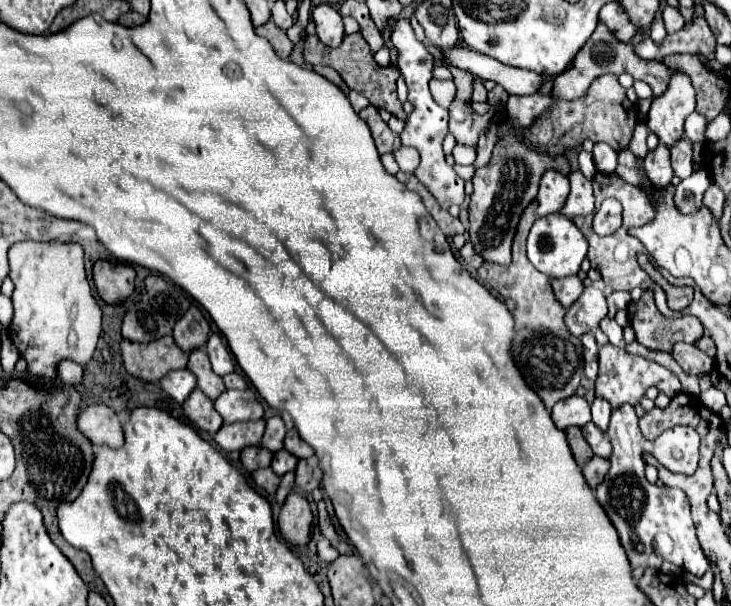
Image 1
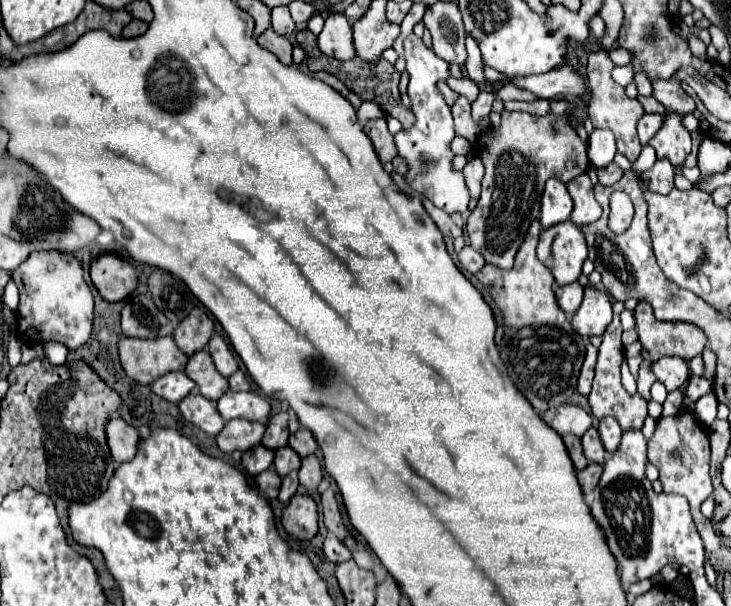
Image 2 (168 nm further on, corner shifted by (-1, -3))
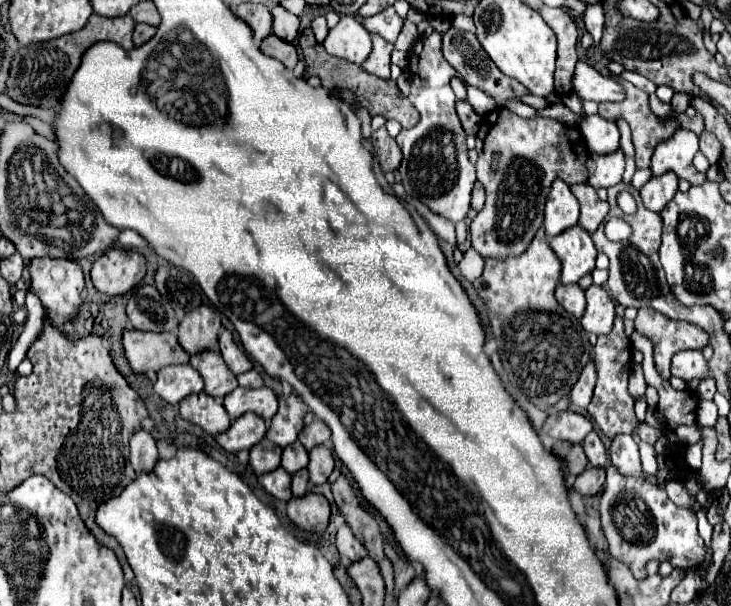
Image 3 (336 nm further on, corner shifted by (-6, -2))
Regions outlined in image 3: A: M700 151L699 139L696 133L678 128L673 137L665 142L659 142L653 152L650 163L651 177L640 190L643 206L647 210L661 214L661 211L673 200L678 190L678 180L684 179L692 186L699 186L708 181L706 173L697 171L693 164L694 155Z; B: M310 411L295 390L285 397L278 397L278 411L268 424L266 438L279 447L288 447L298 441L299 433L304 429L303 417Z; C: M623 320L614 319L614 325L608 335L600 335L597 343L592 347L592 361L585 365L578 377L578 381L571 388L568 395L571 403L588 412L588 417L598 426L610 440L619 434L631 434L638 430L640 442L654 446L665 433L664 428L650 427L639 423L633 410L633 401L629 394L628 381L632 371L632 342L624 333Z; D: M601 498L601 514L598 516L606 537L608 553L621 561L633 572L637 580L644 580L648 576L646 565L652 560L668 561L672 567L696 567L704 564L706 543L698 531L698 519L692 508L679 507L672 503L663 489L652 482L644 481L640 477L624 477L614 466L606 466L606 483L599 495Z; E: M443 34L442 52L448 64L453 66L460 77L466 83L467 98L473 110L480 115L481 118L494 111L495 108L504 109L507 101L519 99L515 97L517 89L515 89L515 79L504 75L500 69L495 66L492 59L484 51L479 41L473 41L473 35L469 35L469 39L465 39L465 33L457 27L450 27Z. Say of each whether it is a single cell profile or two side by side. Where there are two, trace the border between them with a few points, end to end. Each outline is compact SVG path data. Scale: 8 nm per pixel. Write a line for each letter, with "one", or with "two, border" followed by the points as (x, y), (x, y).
A: two, border (652, 176), (659, 176), (664, 172), (671, 171), (678, 179)
B: one
C: two, border (592, 359), (596, 379), (591, 400), (586, 408)
D: one
E: two, border (466, 86), (475, 86), (482, 90), (496, 107)

